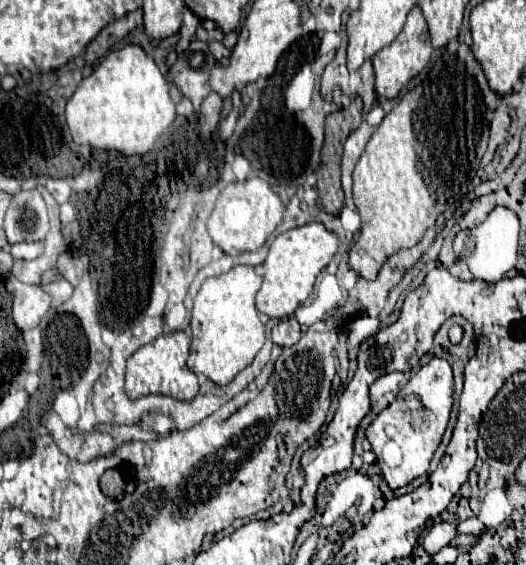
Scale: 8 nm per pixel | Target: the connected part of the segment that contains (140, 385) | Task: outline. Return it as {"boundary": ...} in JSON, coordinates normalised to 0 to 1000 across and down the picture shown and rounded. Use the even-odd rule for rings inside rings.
{"boundary":[[[327,586],[319,593],[297,596],[289,607],[270,611],[259,625],[247,628],[240,646],[240,696],[243,703],[259,706],[281,696],[308,696],[335,706],[361,710],[376,696],[376,667],[361,660],[354,646],[354,632],[361,621],[361,593],[350,586]]]}

